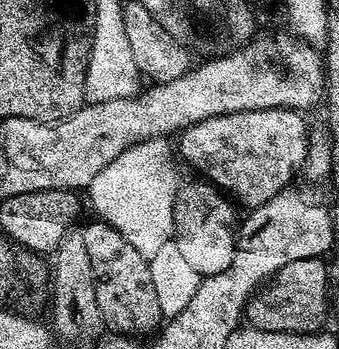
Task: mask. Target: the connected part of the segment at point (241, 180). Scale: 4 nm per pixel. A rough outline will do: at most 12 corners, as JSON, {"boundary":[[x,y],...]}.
{"boundary":[[294,108],[227,112],[178,156],[251,210],[308,158]]}

